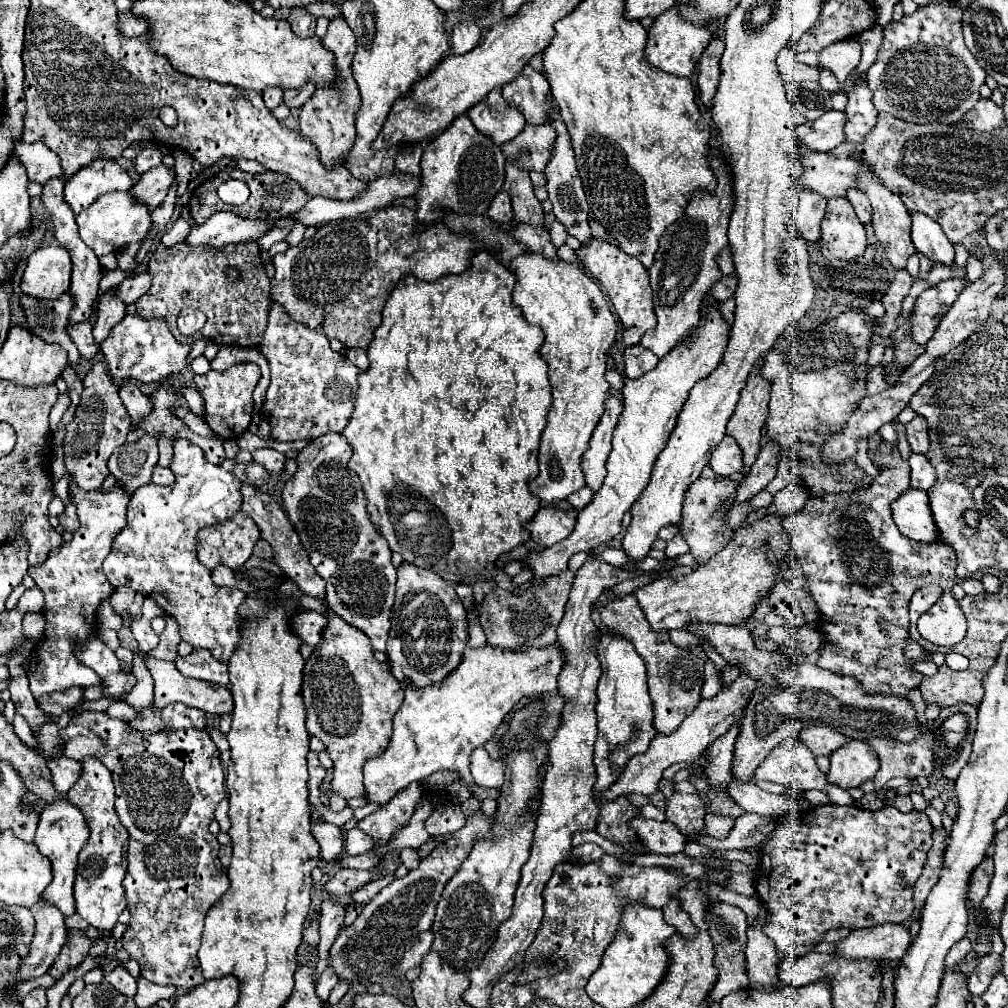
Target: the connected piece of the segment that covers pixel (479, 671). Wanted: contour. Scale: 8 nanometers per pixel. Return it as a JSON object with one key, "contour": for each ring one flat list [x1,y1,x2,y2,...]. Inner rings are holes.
{"contour":[[560,644,544,646,544,648,528,648,528,650,496,650,492,646,484,648,466,648,462,662,456,666,444,682,432,684,428,688,416,688,412,684,404,684,404,702,394,716,394,732,386,752,378,758,370,758,364,764,364,784,366,798,370,802,388,802,398,790,406,788,414,780,422,780,436,770,452,770,458,772,461,782,456,781,447,787,448,791,460,802,471,797,469,787,474,785,470,773,470,754,474,748,484,746,506,718,506,714,520,702,524,696,534,696,542,692,552,692,558,688,558,674,564,666,564,652]]}

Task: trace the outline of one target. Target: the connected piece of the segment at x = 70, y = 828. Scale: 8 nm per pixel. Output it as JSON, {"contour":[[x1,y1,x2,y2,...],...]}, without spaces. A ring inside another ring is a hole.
{"contour":[[60,794,60,802,56,802,56,806,48,806,48,810,40,812,40,822,38,822,38,830,36,830,34,842,36,842,38,850,44,856,50,858,52,872,54,872,54,880,44,890,42,898,46,902,58,906,62,914,66,914,66,916,74,914,72,886,74,886,74,874,76,874,78,854,80,854,80,850,88,842,88,824,84,822,84,814,78,810,78,806,74,806,72,802,68,802,66,794]]}

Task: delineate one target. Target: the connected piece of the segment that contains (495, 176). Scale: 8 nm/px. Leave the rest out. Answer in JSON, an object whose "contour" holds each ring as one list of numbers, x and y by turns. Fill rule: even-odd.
{"contour":[[468,114,456,116,452,124,430,140,422,154,422,188,416,194,418,222,434,224,438,220,438,208,452,208,458,214,486,214,492,198,504,184,506,158,498,146,482,132,478,132]]}

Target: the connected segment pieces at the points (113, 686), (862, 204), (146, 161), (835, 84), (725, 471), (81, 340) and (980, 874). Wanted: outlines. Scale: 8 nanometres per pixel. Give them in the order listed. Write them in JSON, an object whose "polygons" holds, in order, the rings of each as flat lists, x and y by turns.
{"polygons":[[[110,674,102,682,108,688,104,696,122,696,124,692,128,692,136,684,136,678,132,674]],[[850,188,848,194,846,194,846,198,848,198,850,204,854,206,860,222,862,222,862,224,870,224,870,214,872,214,872,210,870,210,870,202,868,202,866,194,858,190,858,188]],[[150,146,150,148,144,148,138,154,138,158,134,160,134,164,136,164,138,172,148,172,148,170,152,170,152,168,156,168,156,166,162,164,162,156,164,154,156,146]],[[822,68,820,70,820,86,824,88,824,90,828,90,828,92,836,92,838,88,840,88,840,82,838,82,838,78,828,70,828,68]],[[726,434,722,438,722,442,716,446,716,450,710,458,710,468,718,476,730,476,730,474,742,470,742,450,732,436]],[[68,322,66,332,70,334,72,342,78,346,78,350,84,358,90,360,98,354,98,346,94,344,94,338,92,338,92,326,88,322,76,322,76,326,72,326,72,322]],[[984,856,984,862,980,862,980,866,972,872,970,888,968,888,968,898,970,898,972,906,974,906,974,910,978,910,982,898,986,896,992,874,994,874,994,862,992,862,990,856]]]}

